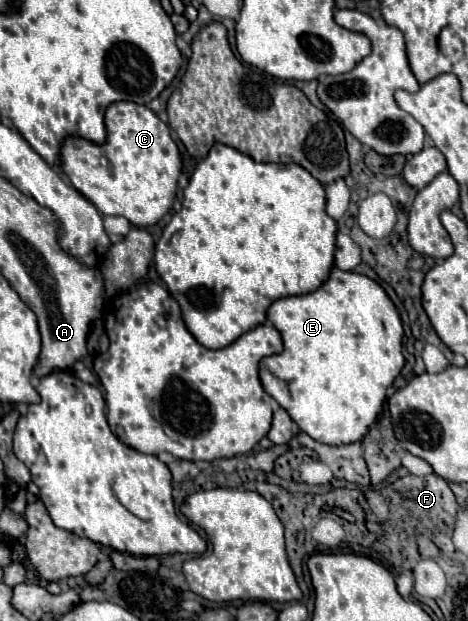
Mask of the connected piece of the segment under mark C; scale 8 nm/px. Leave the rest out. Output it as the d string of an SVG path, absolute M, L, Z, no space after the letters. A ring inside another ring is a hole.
M113 102L105 112L107 142L95 144L67 136L61 144L61 168L71 184L95 204L103 216L123 216L133 226L157 224L173 206L181 158L169 128L155 112L135 102Z

